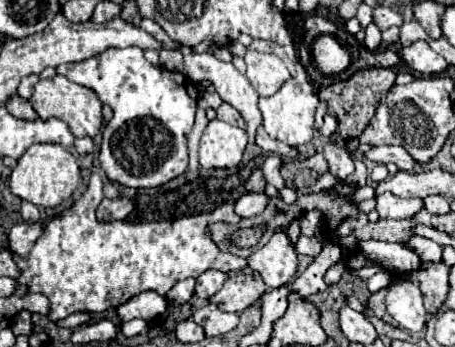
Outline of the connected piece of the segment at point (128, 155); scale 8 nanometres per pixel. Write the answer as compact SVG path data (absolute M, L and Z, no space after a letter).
M139 47L107 49L79 63L59 65L57 73L93 89L113 109L113 119L103 131L99 151L101 169L111 181L147 189L159 187L187 169L187 135L195 121L197 89L183 73L153 67Z

